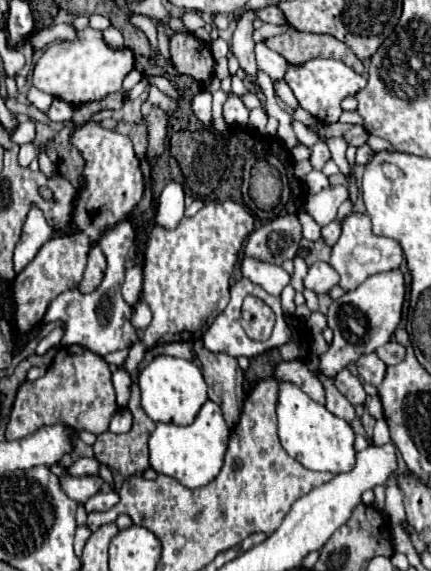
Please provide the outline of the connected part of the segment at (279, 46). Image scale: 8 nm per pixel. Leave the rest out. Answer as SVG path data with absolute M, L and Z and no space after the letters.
M289 26L283 34L267 38L265 44L271 50L283 54L287 58L287 62L291 62L291 64L301 64L303 60L321 56L321 58L341 60L349 68L353 68L355 72L359 72L359 74L363 72L363 64L353 54L353 50L347 44L339 42L337 38L333 38L333 36L307 34L307 32L299 32L299 30Z

